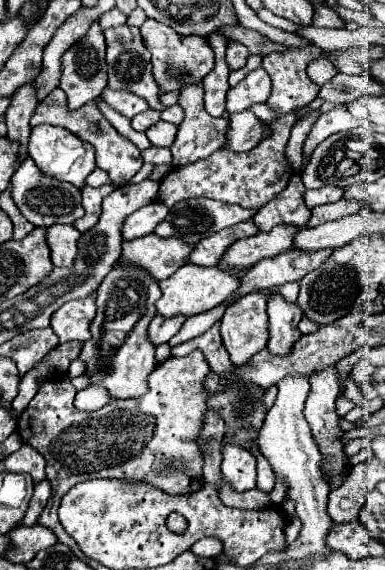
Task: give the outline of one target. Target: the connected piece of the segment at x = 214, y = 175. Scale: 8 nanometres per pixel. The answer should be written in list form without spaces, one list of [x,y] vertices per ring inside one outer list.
[[[288,113],[280,117],[278,121],[272,121],[272,135],[268,139],[262,139],[252,151],[244,153],[232,153],[228,149],[220,149],[212,153],[208,159],[202,159],[198,163],[172,169],[162,181],[160,181],[160,201],[168,208],[174,203],[190,197],[210,197],[224,203],[236,203],[248,209],[260,209],[268,201],[272,201],[284,187],[288,185],[288,179],[292,177],[292,167],[288,165],[284,157],[284,147],[290,137],[290,129],[296,123],[296,113]]]

